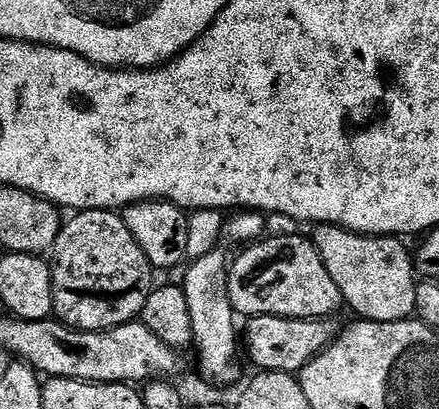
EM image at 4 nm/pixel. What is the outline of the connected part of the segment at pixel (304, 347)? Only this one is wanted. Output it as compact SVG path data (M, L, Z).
M255 315L248 320L249 328L243 331L243 343L249 346L249 359L261 371L287 371L300 373L313 358L320 355L339 334L339 327L323 319L284 319L278 315Z

